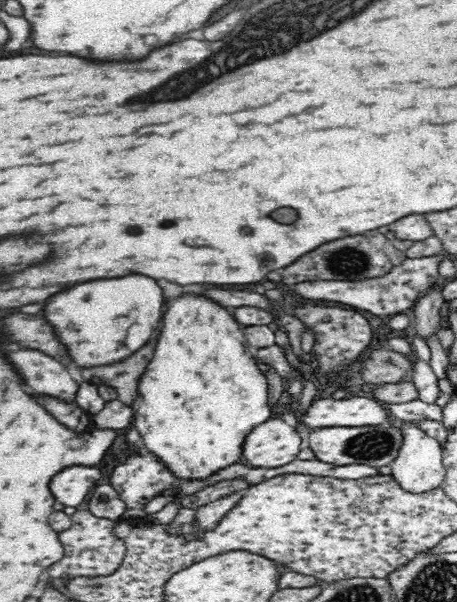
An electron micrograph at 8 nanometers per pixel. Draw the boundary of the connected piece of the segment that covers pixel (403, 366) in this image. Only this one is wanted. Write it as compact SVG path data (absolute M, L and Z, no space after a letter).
M390 349L374 350L363 362L359 374L366 384L376 386L399 382L412 367L412 357Z

